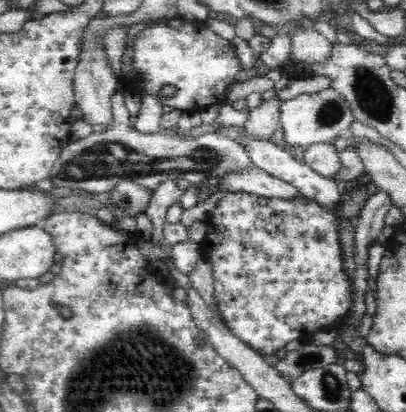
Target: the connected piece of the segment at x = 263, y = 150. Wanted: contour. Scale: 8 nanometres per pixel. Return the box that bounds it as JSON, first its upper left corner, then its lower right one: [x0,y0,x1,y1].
[218,125,342,207]

